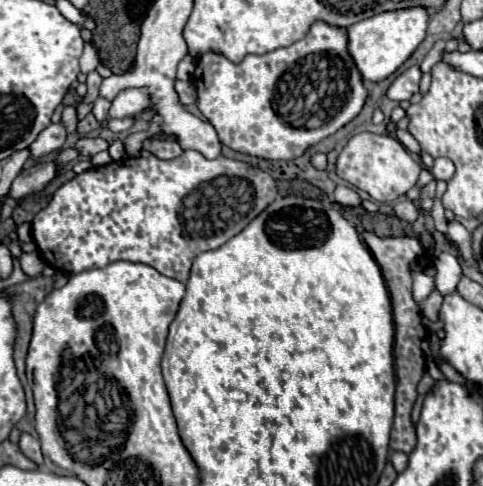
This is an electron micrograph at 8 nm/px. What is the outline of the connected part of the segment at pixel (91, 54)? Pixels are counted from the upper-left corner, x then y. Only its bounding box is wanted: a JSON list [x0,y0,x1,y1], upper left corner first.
[80,42,100,74]

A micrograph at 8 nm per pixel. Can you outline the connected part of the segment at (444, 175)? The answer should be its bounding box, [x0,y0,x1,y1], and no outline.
[432,158,454,180]

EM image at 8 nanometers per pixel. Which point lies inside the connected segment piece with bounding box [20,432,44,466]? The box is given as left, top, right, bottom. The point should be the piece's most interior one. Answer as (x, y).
(29, 445)

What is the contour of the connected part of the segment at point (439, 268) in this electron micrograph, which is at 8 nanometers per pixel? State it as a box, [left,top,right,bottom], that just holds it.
[436,262,462,296]

